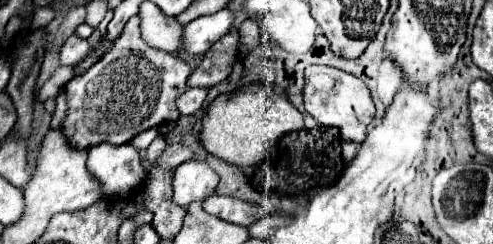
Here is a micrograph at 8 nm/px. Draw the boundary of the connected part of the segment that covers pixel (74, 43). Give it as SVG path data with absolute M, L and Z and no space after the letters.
M72 35L66 39L66 43L60 49L60 63L62 65L76 65L90 53L90 45L86 39L80 39L78 35Z

